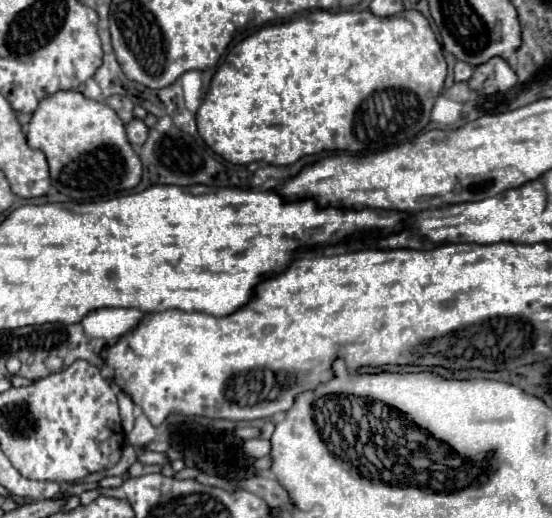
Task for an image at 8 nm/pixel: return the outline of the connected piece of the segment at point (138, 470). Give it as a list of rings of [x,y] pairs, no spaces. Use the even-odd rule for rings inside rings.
[[[136,462],[134,466],[130,466],[130,476],[144,476],[144,474],[150,474],[150,472],[160,472],[162,470],[162,466],[158,466],[158,464],[152,464],[152,466],[148,466],[148,464],[142,464],[142,462]]]

